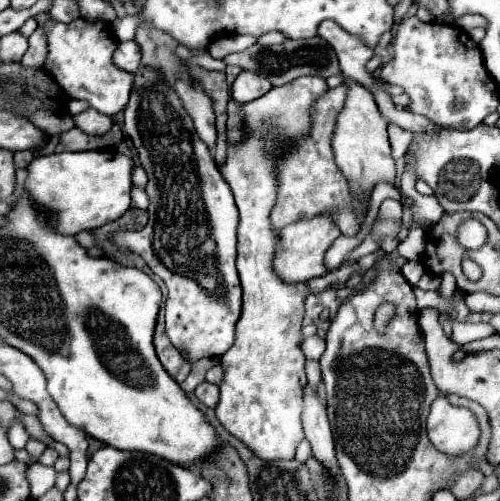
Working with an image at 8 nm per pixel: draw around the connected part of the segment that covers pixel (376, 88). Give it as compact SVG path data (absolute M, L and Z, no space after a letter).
M322 21L322 23L318 25L318 35L320 35L322 39L326 39L326 41L334 47L344 77L350 79L350 81L356 81L356 83L360 83L362 87L366 87L368 91L372 91L380 113L382 113L388 121L394 121L394 123L406 127L406 129L412 131L412 133L416 133L416 131L428 131L428 133L432 133L432 131L440 131L440 129L442 129L442 125L434 125L432 121L424 119L422 115L416 115L416 113L410 113L410 111L400 111L398 107L394 107L394 103L392 103L392 99L390 99L390 95L388 95L388 91L386 91L386 83L382 83L380 79L376 79L376 77L366 69L366 63L374 57L374 49L368 47L360 37L348 33L346 29L342 29L342 27L340 27L338 23L334 23L334 21Z

